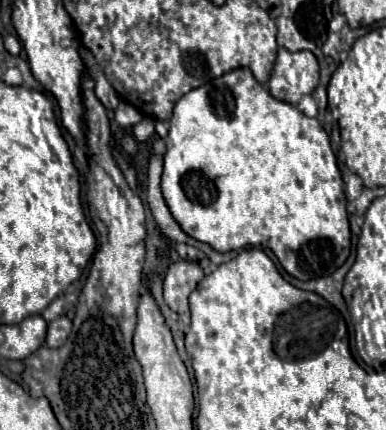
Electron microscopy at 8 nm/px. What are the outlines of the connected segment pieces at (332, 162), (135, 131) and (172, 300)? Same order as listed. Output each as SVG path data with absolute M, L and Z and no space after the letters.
M247 67L233 69L183 95L175 103L165 143L163 197L189 237L209 243L219 253L247 245L267 247L275 253L281 267L301 281L331 275L349 257L347 199L329 135L317 119L303 115L291 103L271 97Z
M144 117L143 121L139 121L137 125L131 127L131 135L137 139L137 141L147 141L151 135L155 133L155 122L149 117Z
M177 261L169 265L169 269L165 271L163 297L171 311L179 315L189 315L187 297L203 279L203 275L205 273L197 261Z

